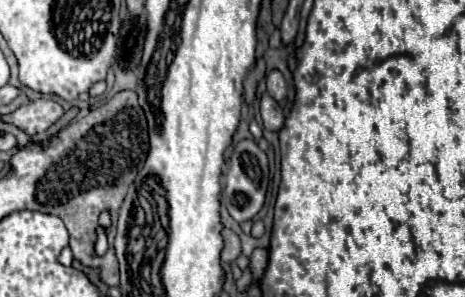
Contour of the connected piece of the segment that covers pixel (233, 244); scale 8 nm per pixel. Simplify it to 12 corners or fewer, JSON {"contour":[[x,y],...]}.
{"contour":[[224,227],[222,261],[230,265],[242,253],[236,233]]}

